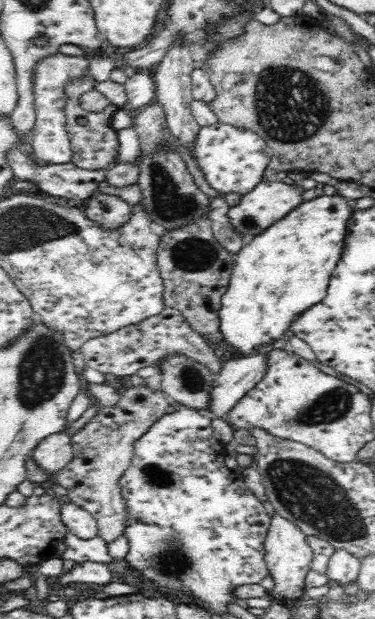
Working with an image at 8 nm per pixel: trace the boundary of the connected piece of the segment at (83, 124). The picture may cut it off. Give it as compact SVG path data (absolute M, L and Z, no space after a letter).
M90 74L81 76L69 84L65 84L65 129L69 135L71 145L71 161L79 168L87 170L101 170L111 168L116 162L115 155L118 149L118 131L110 125L111 117L118 110L115 105L109 104L101 112L90 112L83 109L79 98L94 88L97 83Z

